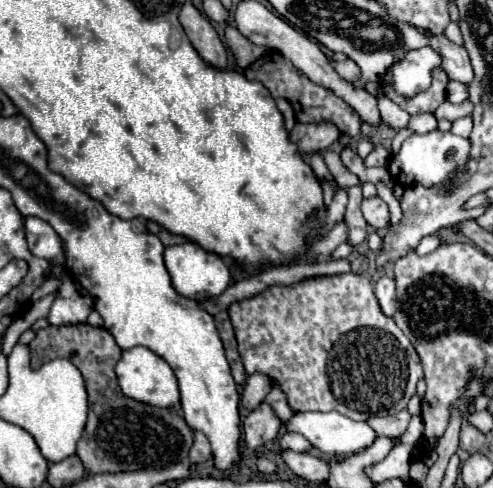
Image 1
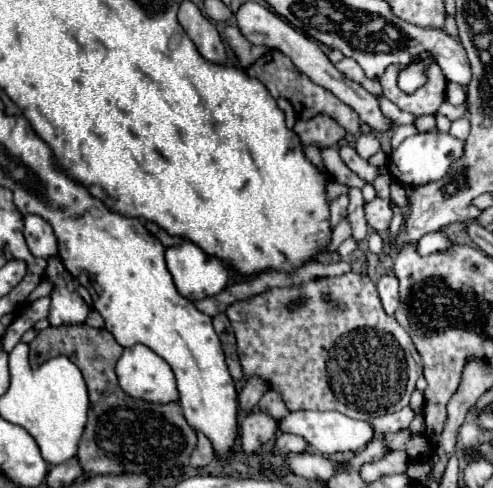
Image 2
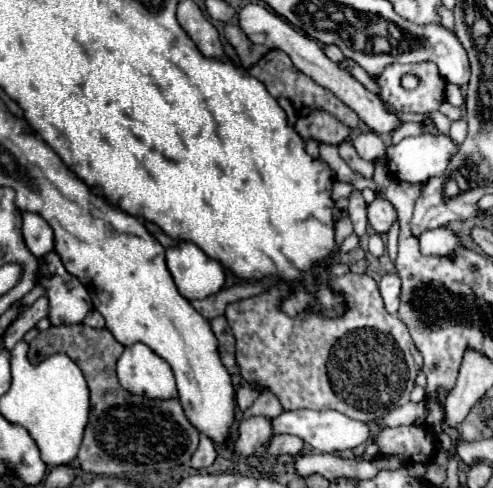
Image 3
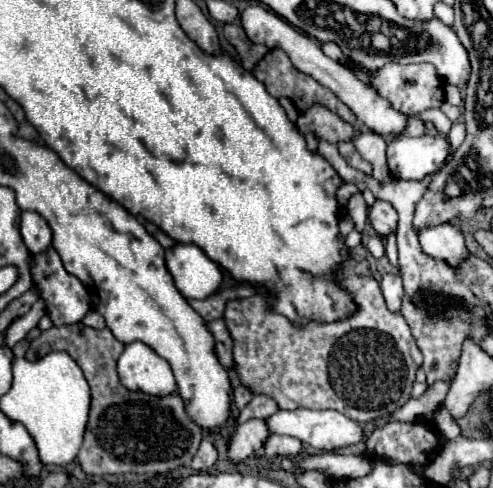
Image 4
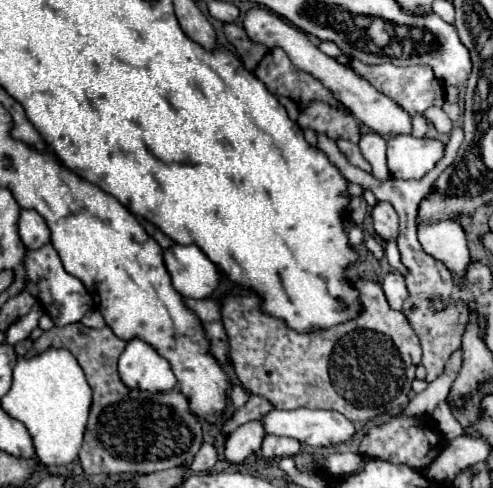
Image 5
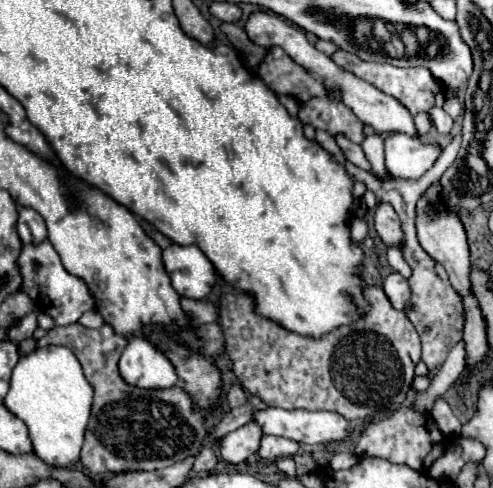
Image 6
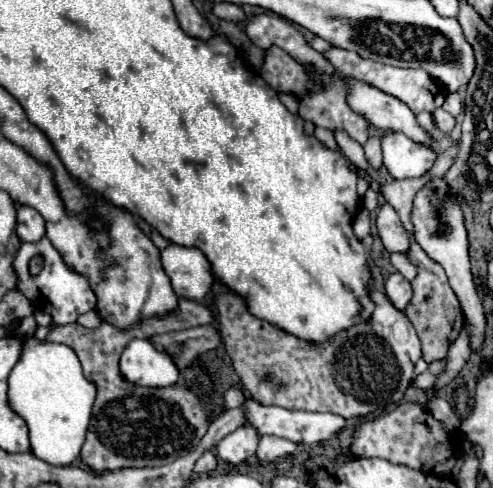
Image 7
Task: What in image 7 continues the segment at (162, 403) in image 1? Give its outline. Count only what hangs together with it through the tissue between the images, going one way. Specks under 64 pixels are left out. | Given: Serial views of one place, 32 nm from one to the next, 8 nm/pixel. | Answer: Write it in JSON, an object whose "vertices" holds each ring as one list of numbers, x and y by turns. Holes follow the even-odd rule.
{"vertices":[[134,338,122,352,120,372,130,384,138,386,172,386,180,380,180,372,172,358,158,350,150,340]]}

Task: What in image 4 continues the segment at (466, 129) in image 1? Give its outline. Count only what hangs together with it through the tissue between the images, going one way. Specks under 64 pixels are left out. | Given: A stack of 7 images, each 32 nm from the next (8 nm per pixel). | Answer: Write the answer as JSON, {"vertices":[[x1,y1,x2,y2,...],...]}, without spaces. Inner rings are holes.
{"vertices":[[464,122,452,124,452,130,448,132,448,138,450,138,450,144,452,144,452,154,454,154,454,150,464,142,464,136,466,136,466,126,464,126]]}

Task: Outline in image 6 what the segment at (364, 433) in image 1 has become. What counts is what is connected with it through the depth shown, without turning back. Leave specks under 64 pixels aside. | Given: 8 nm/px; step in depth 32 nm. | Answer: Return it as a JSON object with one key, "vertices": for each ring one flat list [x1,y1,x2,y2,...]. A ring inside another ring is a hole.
{"vertices":[[268,408,254,414,254,420,260,424,264,434,284,436,290,440,296,440,300,444,328,444,328,442,340,442,344,440,352,428,350,422,340,416,338,412,310,412,310,410,284,410,284,408]]}

